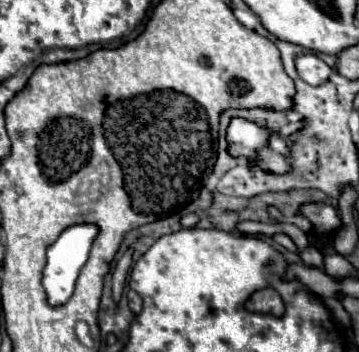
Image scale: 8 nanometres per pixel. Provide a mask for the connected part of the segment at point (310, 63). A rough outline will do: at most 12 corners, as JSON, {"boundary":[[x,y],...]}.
{"boundary":[[315,54],[295,60],[301,80],[323,84],[331,68]]}

